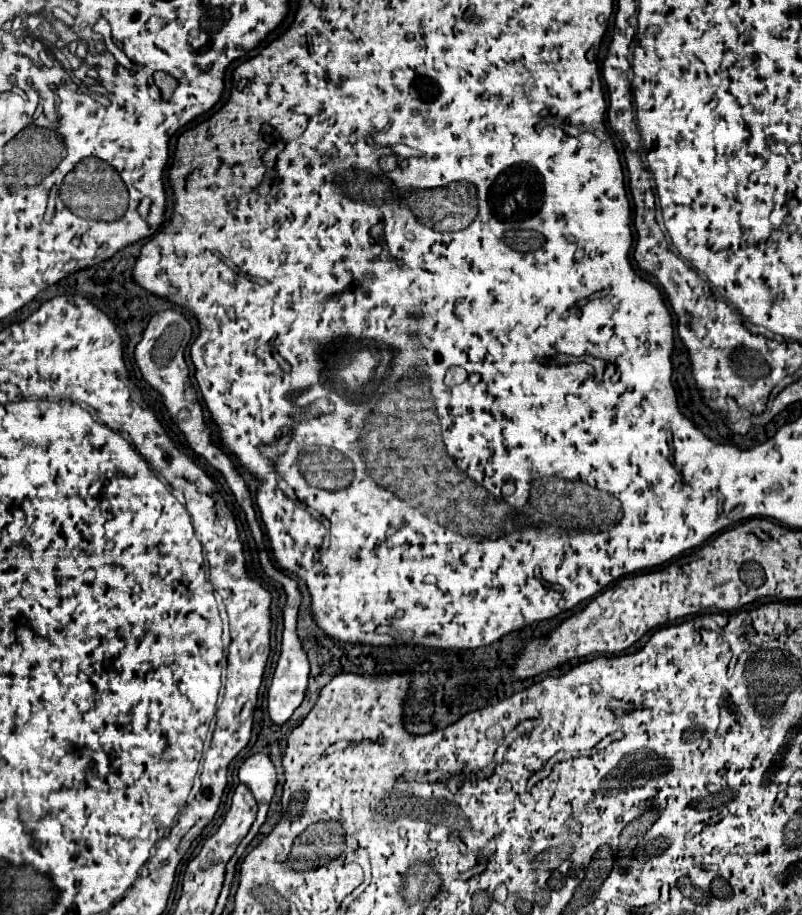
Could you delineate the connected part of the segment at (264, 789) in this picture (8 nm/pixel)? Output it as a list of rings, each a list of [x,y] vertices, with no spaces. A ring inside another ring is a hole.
[[[253,754],[241,764],[239,780],[241,780],[241,784],[245,784],[253,792],[253,796],[259,804],[257,822],[253,826],[253,832],[257,832],[257,828],[267,818],[267,810],[269,810],[271,798],[275,794],[277,770],[275,770],[275,766],[273,766],[273,762],[269,760],[267,754]]]

